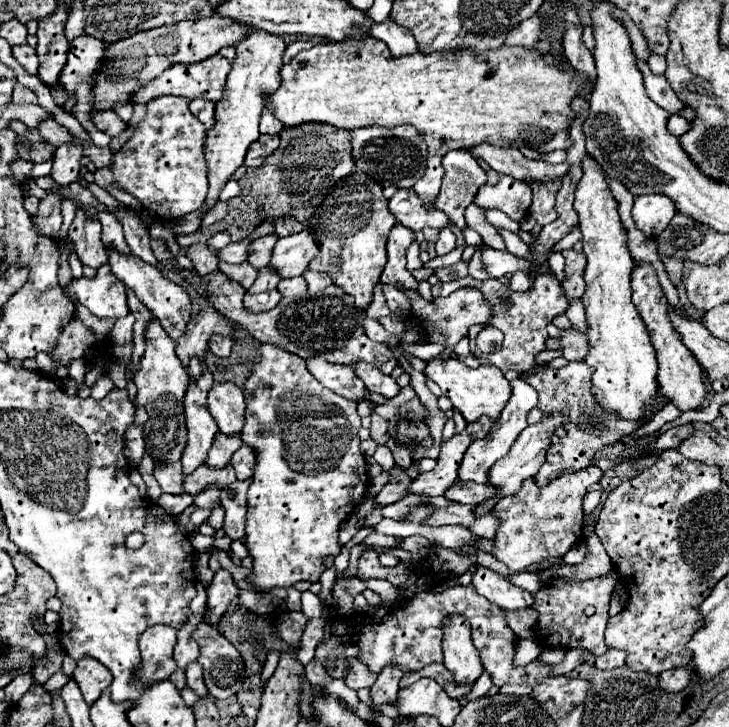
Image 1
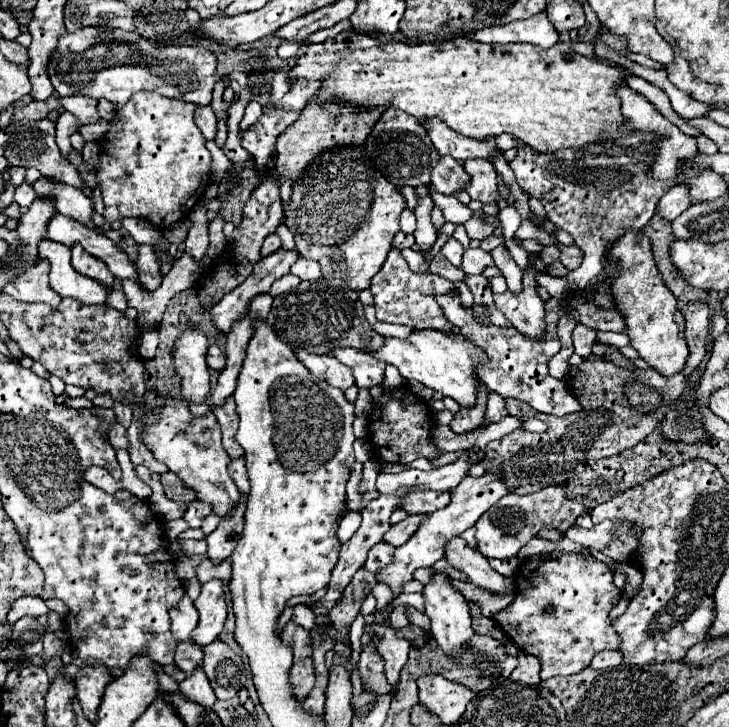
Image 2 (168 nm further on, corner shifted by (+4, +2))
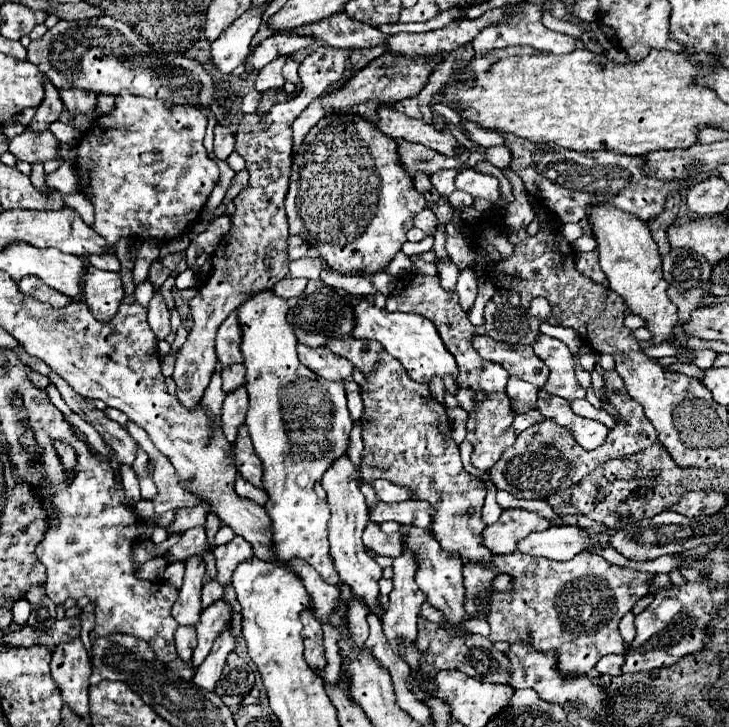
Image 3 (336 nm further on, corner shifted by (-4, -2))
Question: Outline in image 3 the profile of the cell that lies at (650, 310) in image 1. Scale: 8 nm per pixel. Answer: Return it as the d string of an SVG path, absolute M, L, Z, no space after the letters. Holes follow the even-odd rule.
M600 203L592 207L588 211L588 221L592 225L596 249L600 255L600 267L606 273L608 287L624 297L632 313L646 319L646 327L652 331L652 341L656 345L672 337L678 325L676 305L672 305L668 299L668 283L662 277L662 257L658 253L656 241L650 235L648 223L616 209L610 203Z

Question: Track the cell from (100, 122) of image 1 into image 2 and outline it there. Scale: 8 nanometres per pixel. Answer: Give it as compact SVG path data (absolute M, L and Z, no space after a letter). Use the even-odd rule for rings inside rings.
M62 97L60 99L60 107L64 111L70 111L82 125L100 121L96 105L98 105L96 99L82 99L82 97Z

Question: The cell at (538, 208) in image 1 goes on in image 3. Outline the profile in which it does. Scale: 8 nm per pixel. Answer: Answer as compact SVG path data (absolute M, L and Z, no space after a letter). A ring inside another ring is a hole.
M498 133L504 137L504 145L512 153L510 169L524 181L528 195L532 195L562 223L578 223L586 235L592 235L586 215L596 203L612 203L614 207L632 213L642 221L650 221L664 209L664 199L668 193L688 187L684 181L658 181L644 175L642 157L628 157L614 151L578 153L552 143L534 143L512 133Z

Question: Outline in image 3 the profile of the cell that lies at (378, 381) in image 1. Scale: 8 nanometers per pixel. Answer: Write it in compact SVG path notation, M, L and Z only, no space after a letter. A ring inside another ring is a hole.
M330 337L326 343L336 355L346 357L354 367L358 367L364 375L374 371L378 363L378 355L382 353L380 343L372 339L358 339L358 337Z

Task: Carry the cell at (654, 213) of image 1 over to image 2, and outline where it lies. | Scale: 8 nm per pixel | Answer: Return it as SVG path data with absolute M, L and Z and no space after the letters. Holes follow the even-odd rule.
M684 187L668 189L656 205L656 215L664 221L674 221L682 211L686 211L692 203L688 203L688 191Z

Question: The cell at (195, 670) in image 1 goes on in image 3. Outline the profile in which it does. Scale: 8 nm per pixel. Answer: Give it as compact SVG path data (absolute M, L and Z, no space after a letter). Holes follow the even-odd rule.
M180 625L174 633L174 639L176 639L176 649L178 649L178 655L182 661L190 663L192 659L192 651L196 647L196 629L194 627L186 627L186 625Z

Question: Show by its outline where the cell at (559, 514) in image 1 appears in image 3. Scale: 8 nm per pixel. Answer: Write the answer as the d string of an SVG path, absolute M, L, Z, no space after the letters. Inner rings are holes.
M504 509L500 519L482 531L482 543L496 555L508 555L516 549L516 543L530 535L532 531L544 531L550 521L524 511L524 509Z

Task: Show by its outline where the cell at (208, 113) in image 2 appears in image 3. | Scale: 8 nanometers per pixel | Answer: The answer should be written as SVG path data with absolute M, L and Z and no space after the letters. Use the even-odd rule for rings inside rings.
M216 125L216 129L214 129L214 153L216 153L216 157L226 161L232 151L234 151L234 135L230 133L228 127Z

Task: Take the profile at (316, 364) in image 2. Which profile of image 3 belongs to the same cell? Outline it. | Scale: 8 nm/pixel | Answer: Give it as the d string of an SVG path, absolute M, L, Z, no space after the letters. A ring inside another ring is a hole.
M298 343L298 357L302 365L312 369L316 375L328 379L328 381L344 381L352 379L352 363L348 359L328 351L328 347L308 347L304 343Z

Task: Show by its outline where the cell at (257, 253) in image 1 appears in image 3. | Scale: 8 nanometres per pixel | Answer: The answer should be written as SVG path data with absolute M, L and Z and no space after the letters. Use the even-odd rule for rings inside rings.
M290 235L290 239L288 239L288 257L290 257L290 261L304 257L306 251L308 251L308 243L298 235Z

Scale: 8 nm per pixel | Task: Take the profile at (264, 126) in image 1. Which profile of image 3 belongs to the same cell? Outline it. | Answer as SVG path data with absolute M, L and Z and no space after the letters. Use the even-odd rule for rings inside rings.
M288 57L284 63L284 79L298 83L298 63L292 57Z

